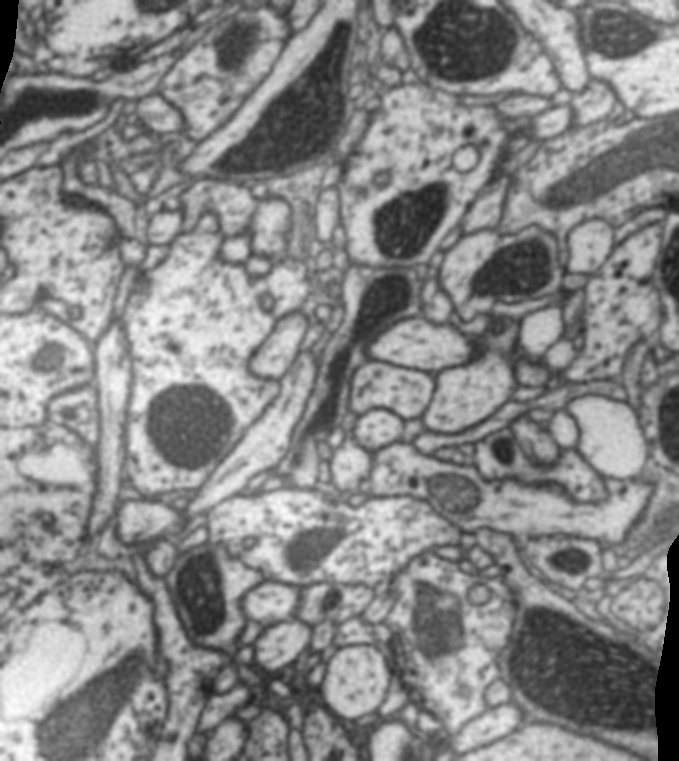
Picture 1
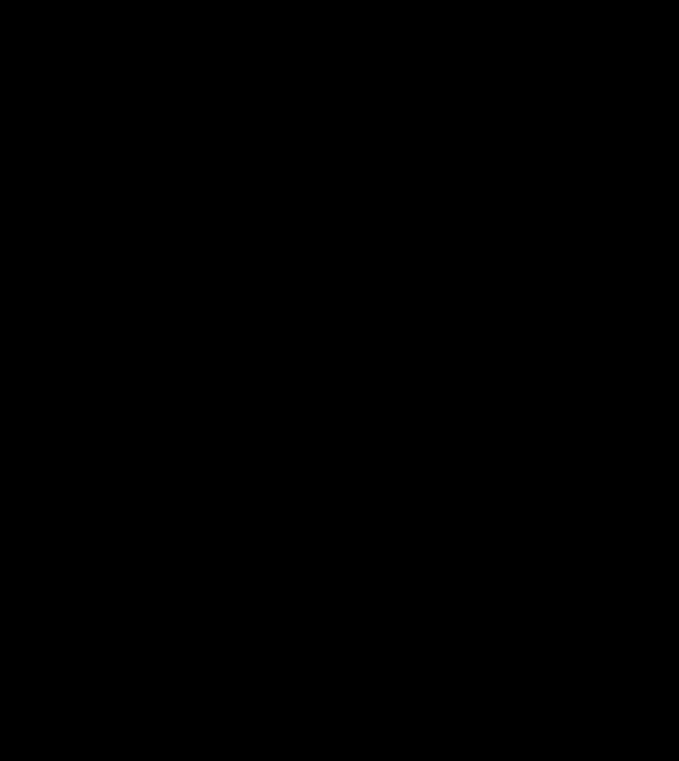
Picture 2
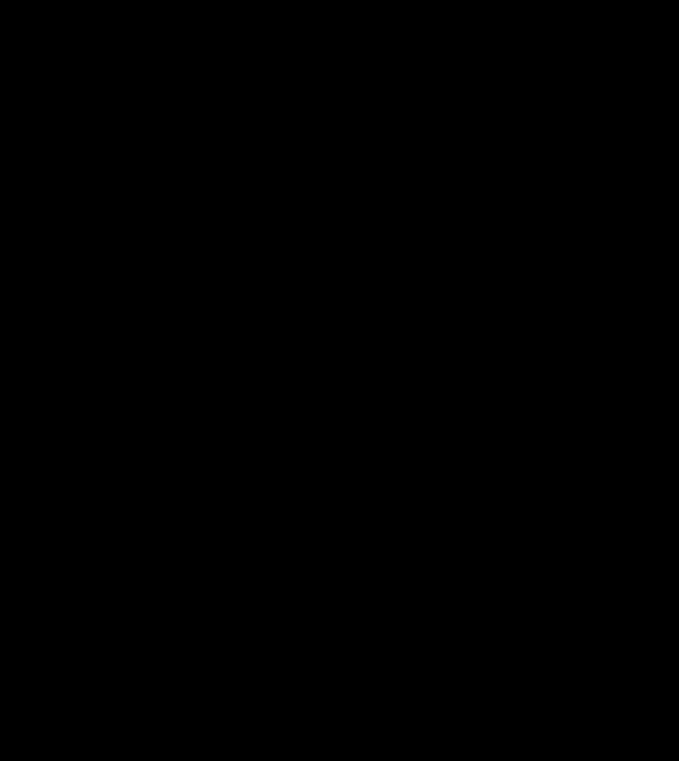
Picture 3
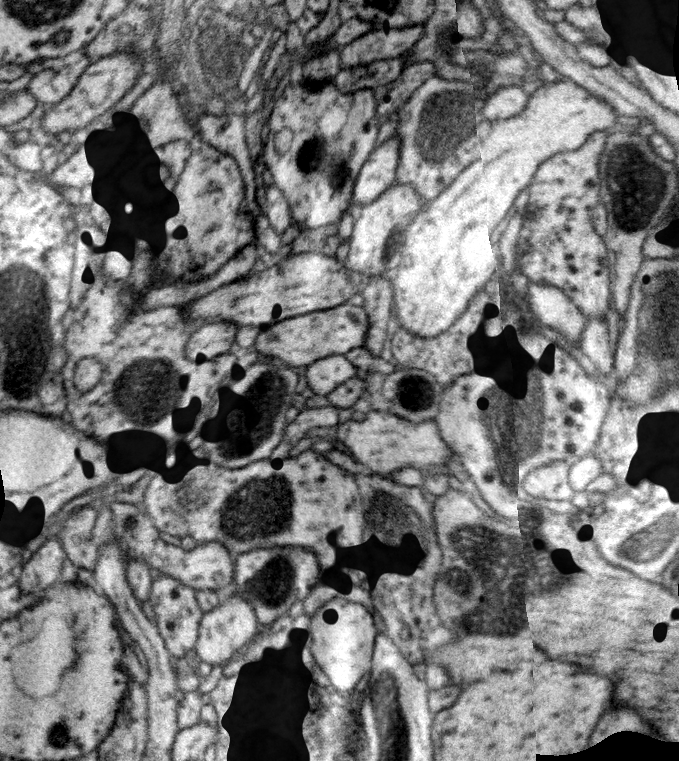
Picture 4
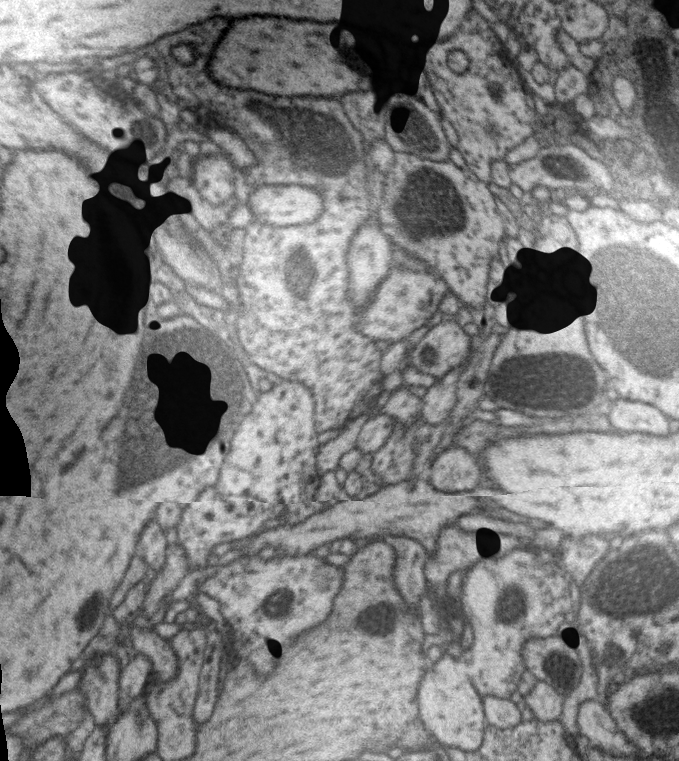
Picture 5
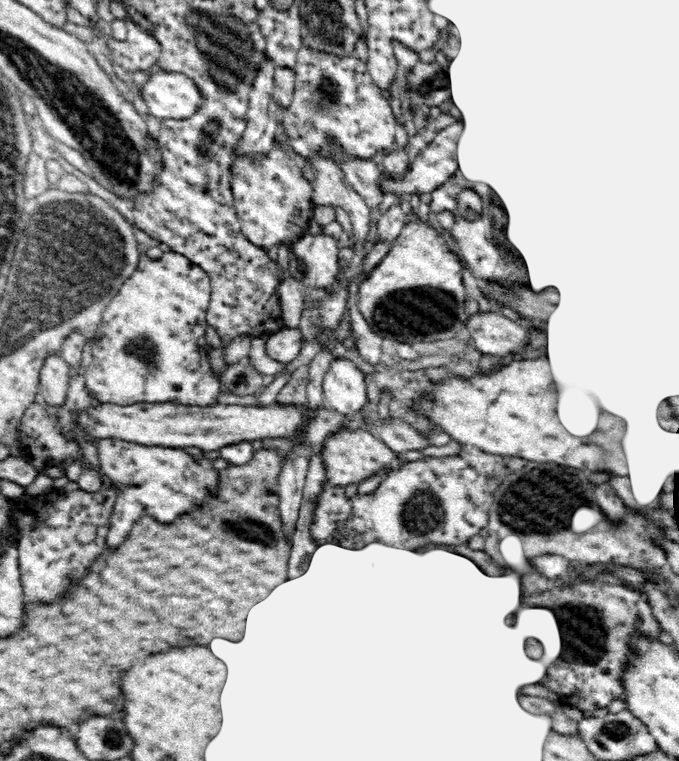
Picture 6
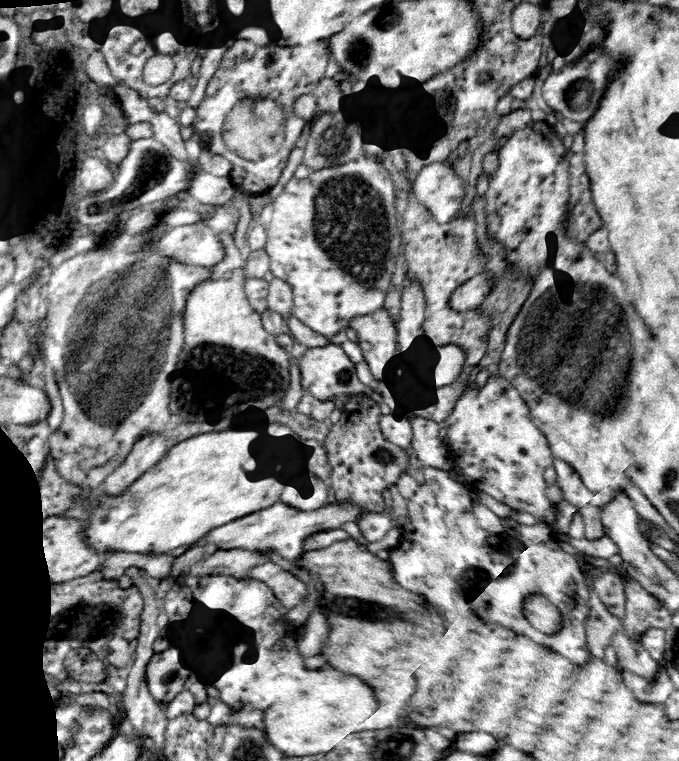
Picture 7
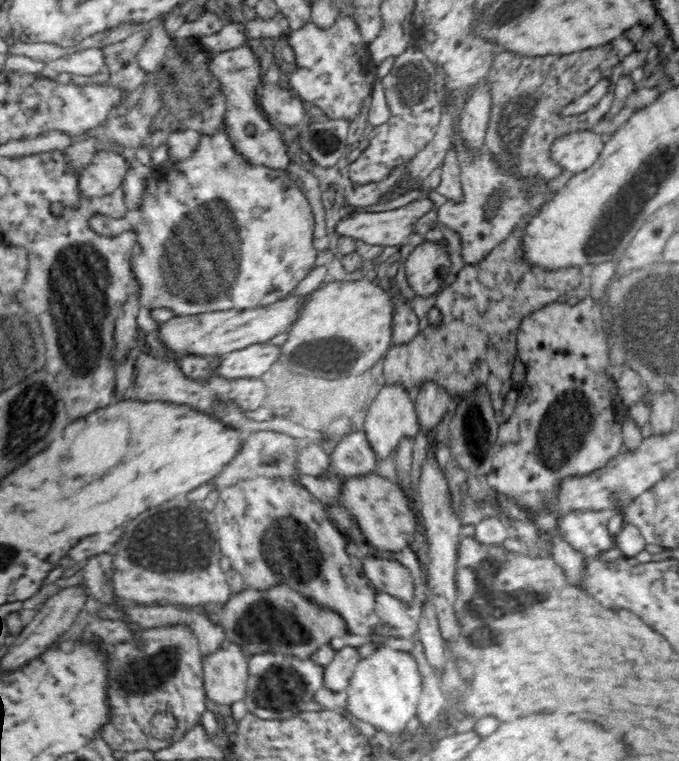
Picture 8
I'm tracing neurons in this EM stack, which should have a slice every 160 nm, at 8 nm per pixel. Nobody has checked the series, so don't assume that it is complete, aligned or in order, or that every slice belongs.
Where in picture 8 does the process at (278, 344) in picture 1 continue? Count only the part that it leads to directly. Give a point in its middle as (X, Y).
(252, 362)

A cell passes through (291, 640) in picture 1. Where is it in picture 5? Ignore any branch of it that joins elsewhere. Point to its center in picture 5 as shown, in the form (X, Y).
(594, 723)

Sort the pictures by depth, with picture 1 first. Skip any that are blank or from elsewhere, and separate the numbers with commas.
1, 4, 8, 6, 5, 7

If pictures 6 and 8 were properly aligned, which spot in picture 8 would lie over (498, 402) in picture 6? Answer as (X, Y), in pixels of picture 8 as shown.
(208, 439)

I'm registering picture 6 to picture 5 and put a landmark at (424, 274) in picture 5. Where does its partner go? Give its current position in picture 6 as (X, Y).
(305, 195)

